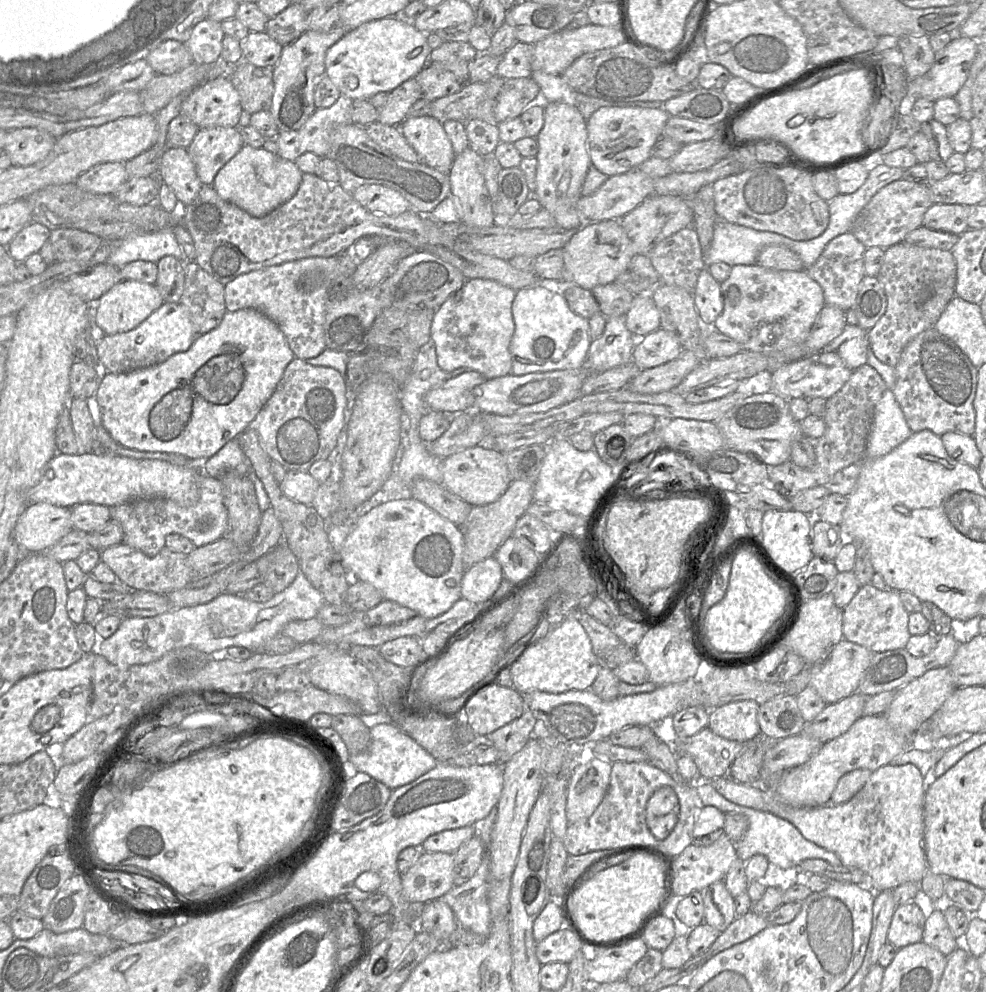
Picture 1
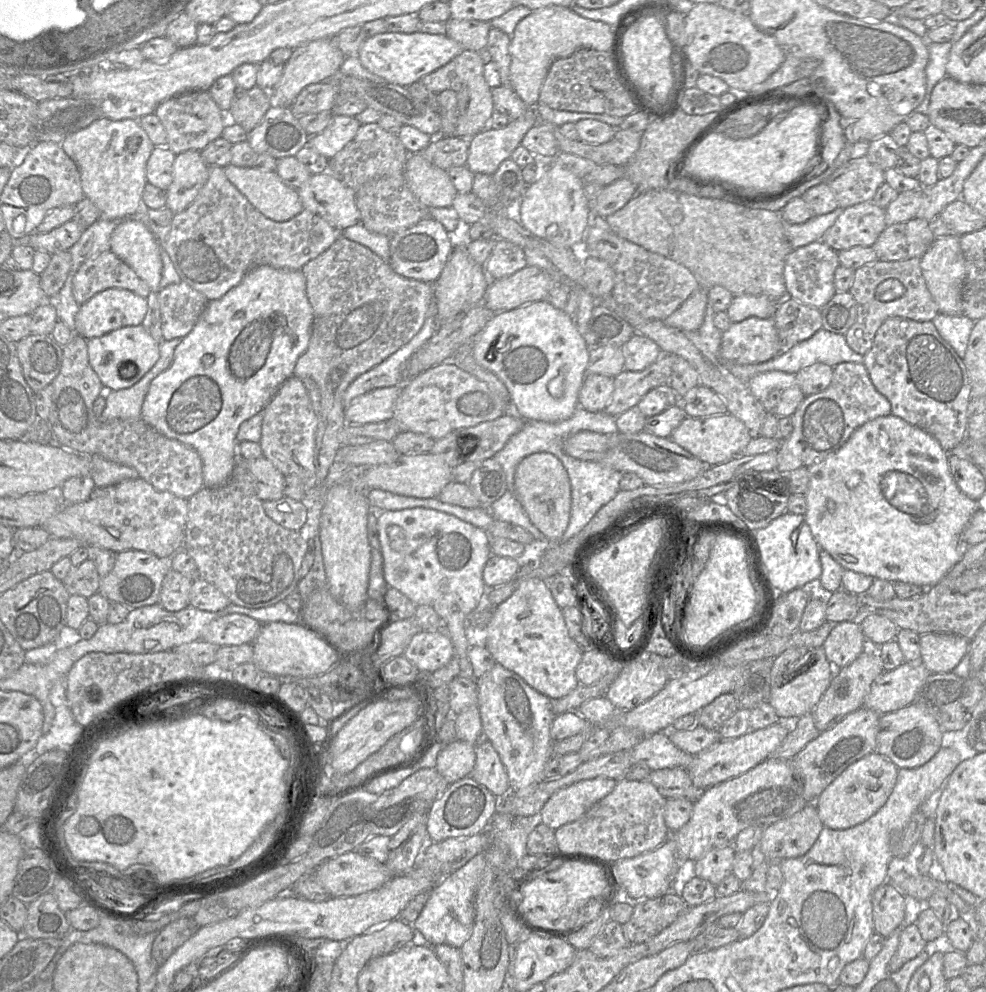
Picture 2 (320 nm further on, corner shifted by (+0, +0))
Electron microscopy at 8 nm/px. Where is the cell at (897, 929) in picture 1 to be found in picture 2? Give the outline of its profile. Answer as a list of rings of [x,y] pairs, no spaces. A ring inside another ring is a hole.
[[[885,882],[875,889],[871,900],[874,932],[886,939],[905,920],[905,896],[891,883]]]

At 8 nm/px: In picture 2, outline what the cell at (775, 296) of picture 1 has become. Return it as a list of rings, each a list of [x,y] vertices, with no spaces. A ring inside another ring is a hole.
[[[742,295],[733,297],[726,312],[731,322],[738,323],[749,317],[773,318],[777,306],[765,295]]]

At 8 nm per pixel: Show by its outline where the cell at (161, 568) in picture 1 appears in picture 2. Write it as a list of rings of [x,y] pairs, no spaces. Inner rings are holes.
[[[87,559],[72,567],[62,582],[70,595],[80,595],[88,599],[99,591],[100,577],[94,562]]]

